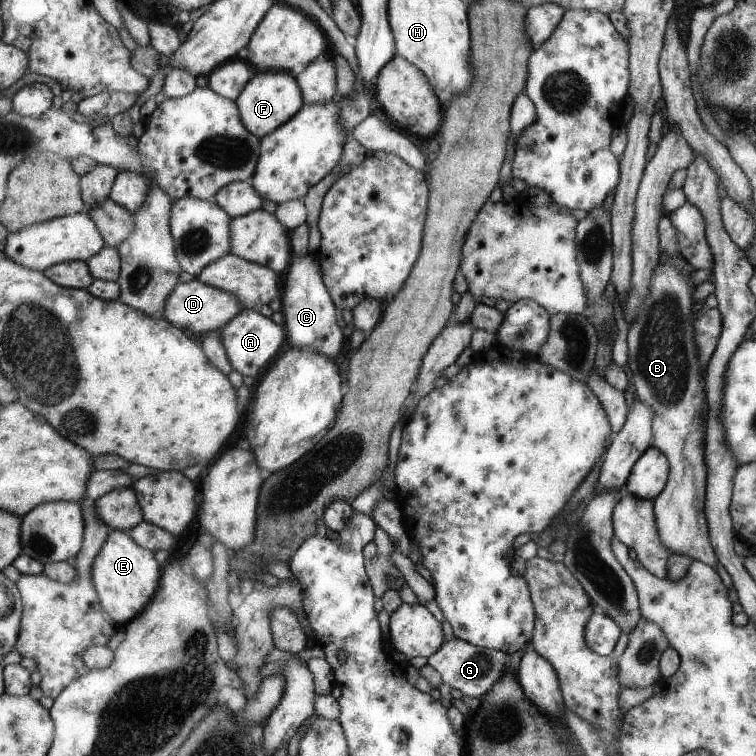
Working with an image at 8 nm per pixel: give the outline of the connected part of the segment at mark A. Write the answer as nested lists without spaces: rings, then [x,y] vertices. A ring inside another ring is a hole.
[[[242,309],[231,321],[224,324],[219,331],[221,344],[227,351],[232,369],[243,376],[251,376],[254,379],[269,364],[271,356],[275,356],[275,352],[279,350],[279,346],[283,342],[283,336],[285,336],[283,328],[273,324],[269,317],[261,315],[257,309]]]

